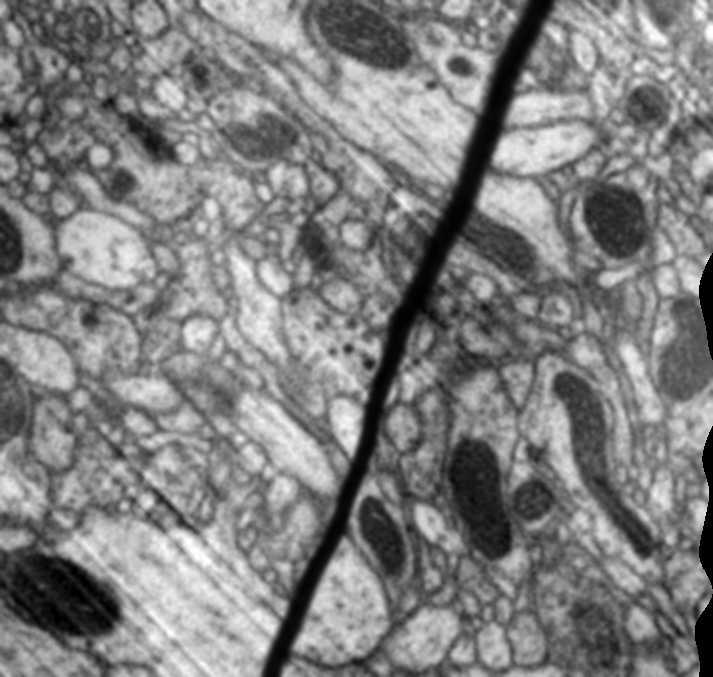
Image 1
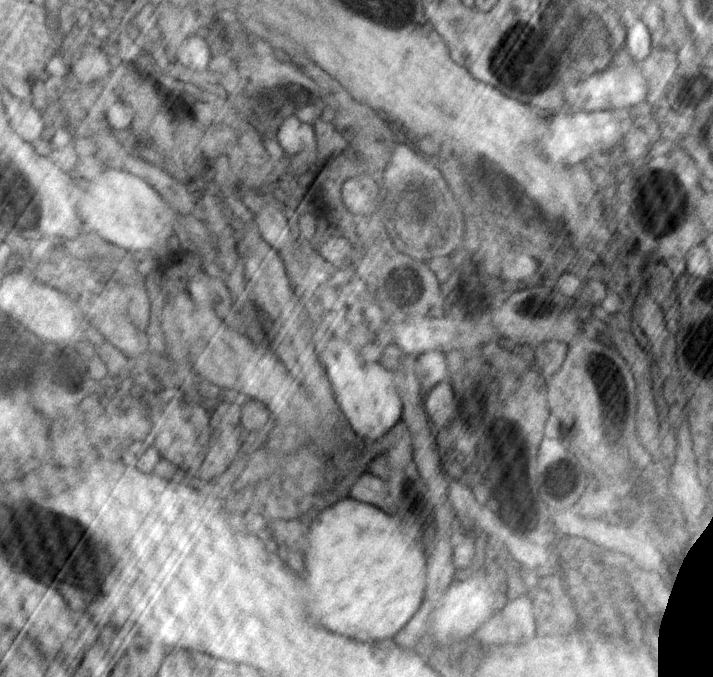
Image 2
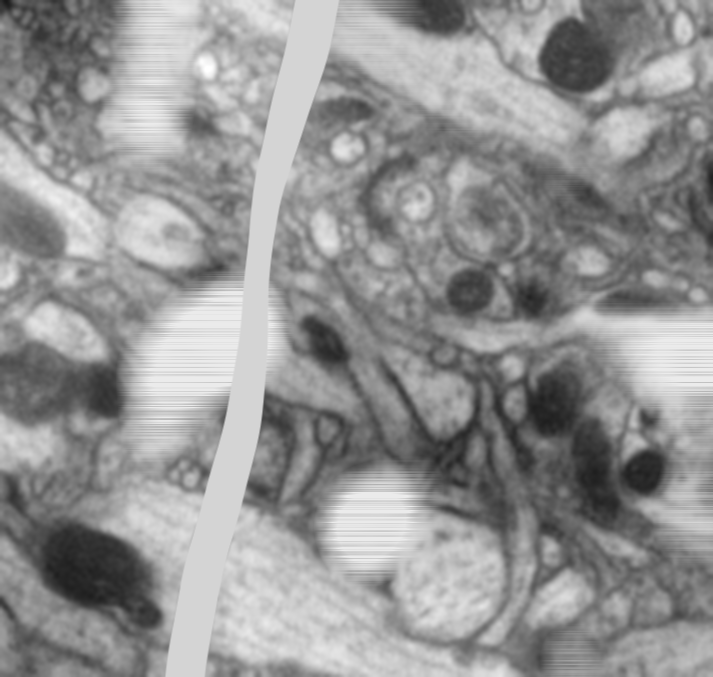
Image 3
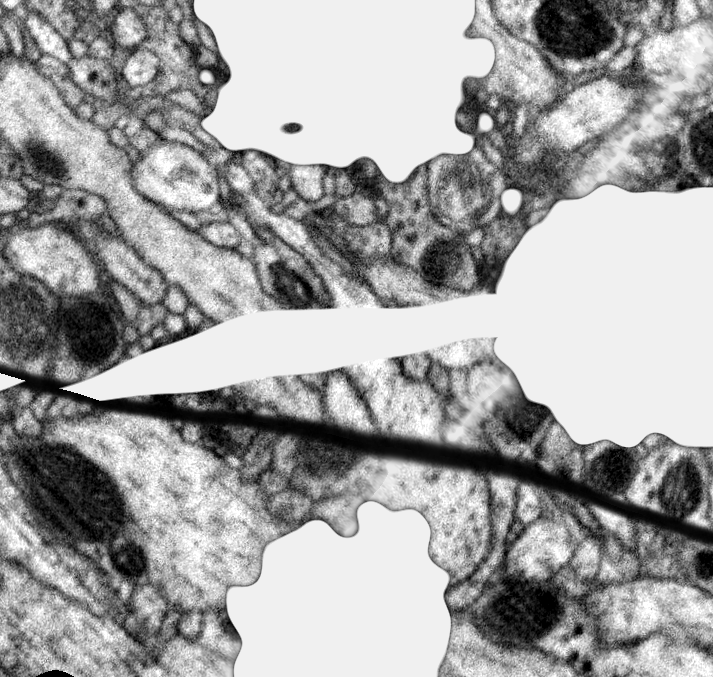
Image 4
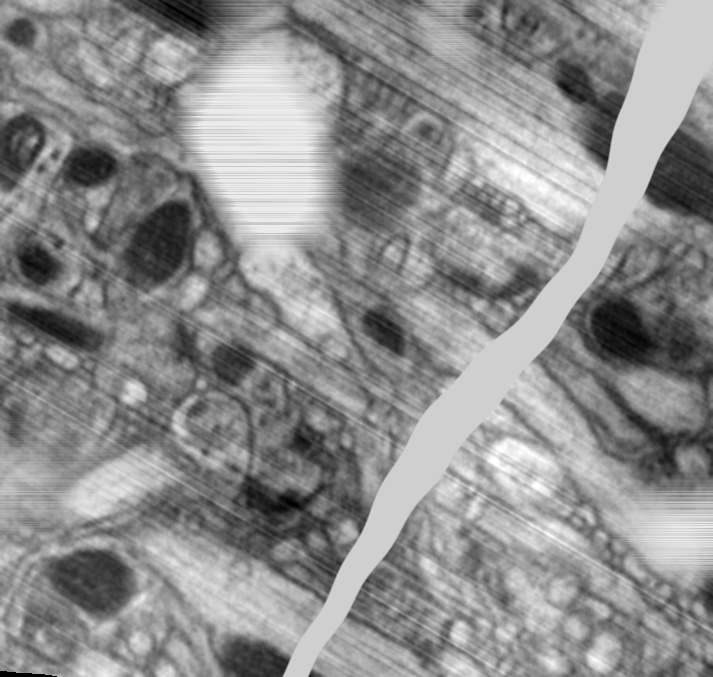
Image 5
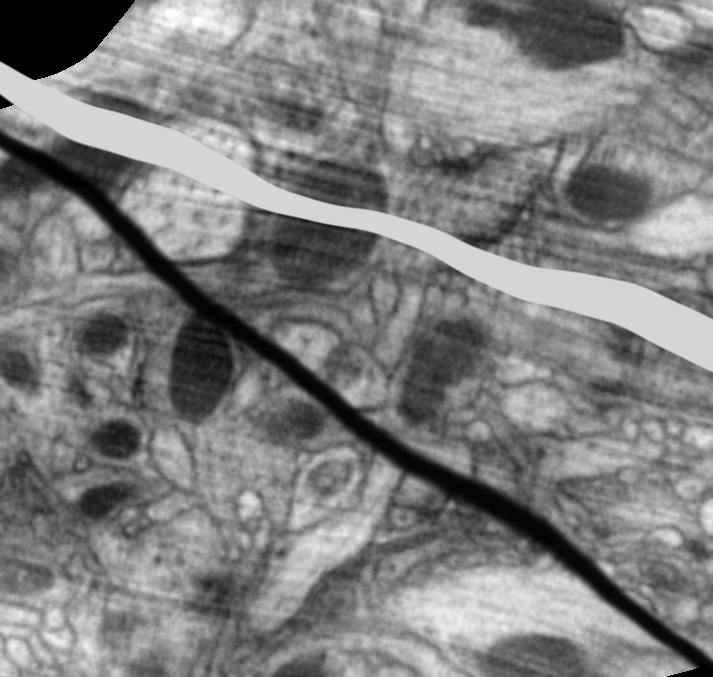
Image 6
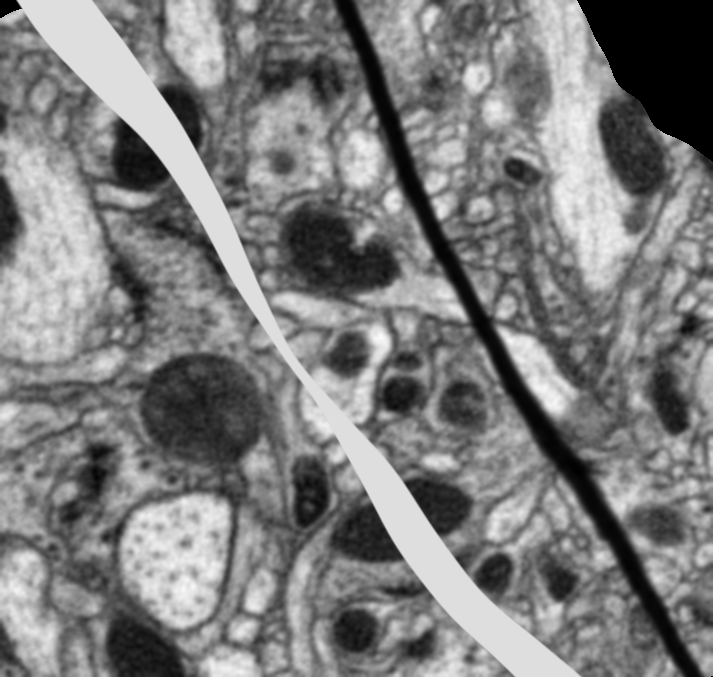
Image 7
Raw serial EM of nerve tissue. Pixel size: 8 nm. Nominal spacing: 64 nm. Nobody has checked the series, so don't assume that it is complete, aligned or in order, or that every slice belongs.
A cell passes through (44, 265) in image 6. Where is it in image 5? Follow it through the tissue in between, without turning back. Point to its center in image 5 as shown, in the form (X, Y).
(123, 55)

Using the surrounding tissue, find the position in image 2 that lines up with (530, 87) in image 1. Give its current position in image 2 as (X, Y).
(588, 74)

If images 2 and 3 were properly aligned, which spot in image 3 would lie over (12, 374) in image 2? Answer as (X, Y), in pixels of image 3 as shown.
(51, 402)

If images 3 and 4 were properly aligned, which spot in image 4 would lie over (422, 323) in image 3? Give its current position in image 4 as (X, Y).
(392, 286)

